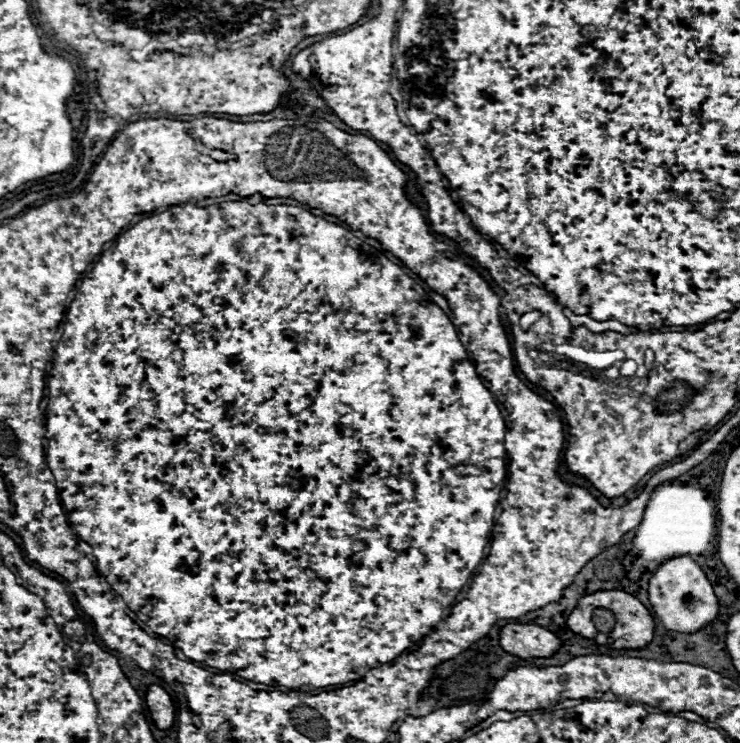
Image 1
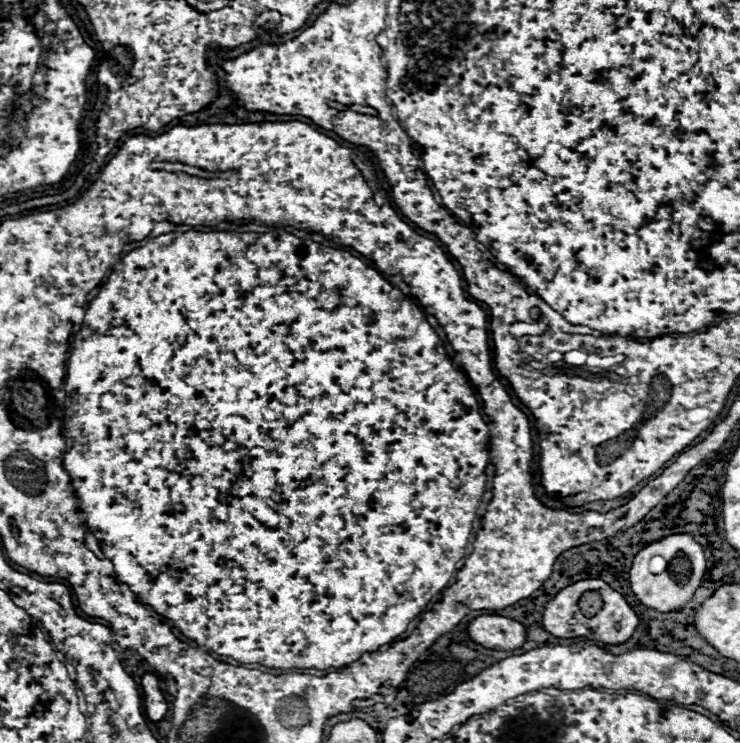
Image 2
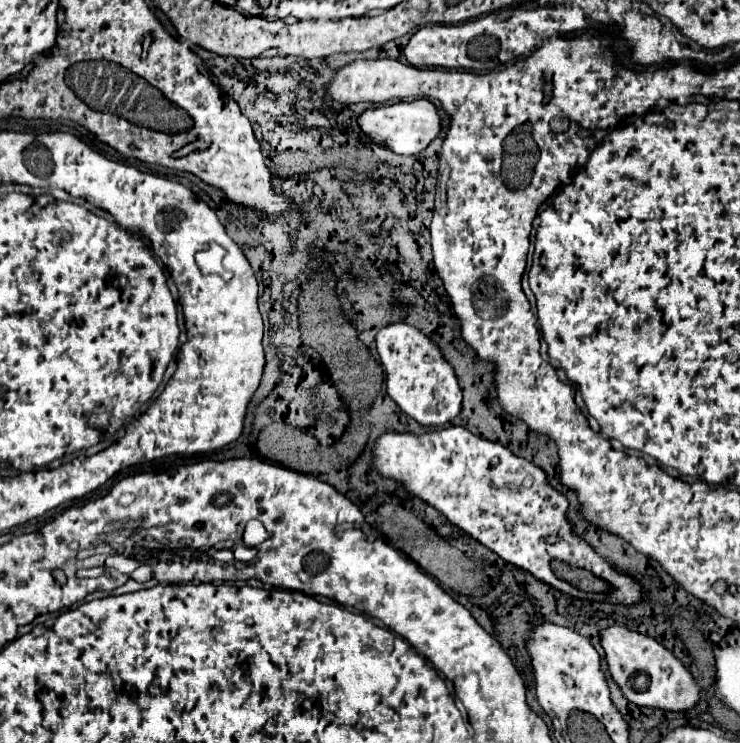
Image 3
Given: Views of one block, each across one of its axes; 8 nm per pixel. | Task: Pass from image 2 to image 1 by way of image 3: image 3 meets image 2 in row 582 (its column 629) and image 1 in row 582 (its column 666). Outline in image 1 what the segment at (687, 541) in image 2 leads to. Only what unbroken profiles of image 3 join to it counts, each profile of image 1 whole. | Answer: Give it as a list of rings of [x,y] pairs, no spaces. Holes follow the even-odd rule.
[[[688,556],[672,558],[654,572],[648,586],[648,598],[658,620],[674,632],[694,634],[718,618],[718,598],[714,588],[702,568]]]

